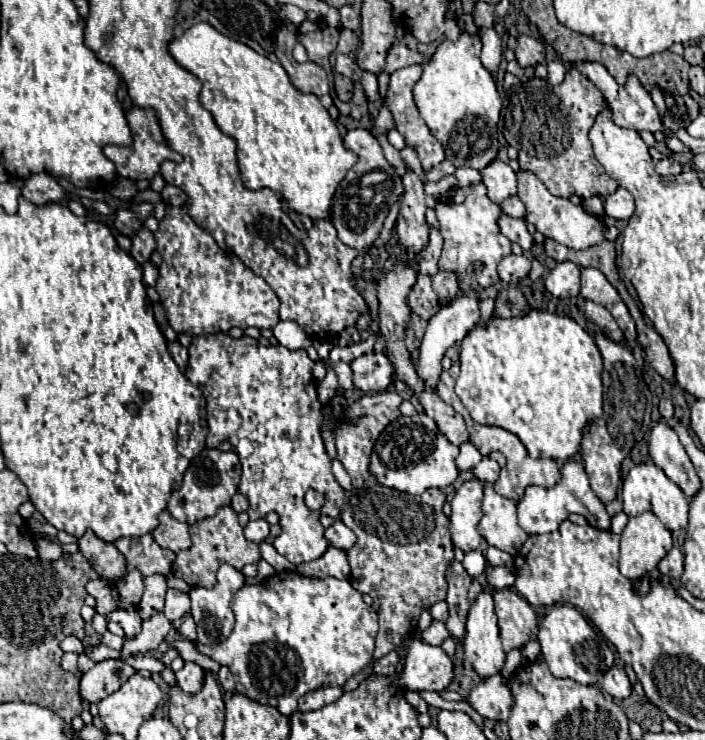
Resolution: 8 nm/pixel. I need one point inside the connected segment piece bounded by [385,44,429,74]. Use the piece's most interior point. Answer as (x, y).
(399, 56)

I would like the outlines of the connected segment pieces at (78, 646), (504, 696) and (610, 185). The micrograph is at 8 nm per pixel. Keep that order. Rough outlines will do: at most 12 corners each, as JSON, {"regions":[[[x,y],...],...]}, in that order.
{"regions":[[[67,636],[61,642],[63,652],[81,654],[85,646],[79,638]],[[497,674],[467,702],[489,720],[507,722],[513,694]],[[577,68],[517,94],[503,136],[551,194],[607,196],[601,90]]]}

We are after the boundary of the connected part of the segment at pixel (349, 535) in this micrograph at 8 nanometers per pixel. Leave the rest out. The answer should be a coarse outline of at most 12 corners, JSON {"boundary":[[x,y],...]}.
{"boundary":[[337,518],[325,528],[333,548],[349,550],[357,536]]}

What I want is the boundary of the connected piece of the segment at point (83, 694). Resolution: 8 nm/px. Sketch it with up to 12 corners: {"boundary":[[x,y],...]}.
{"boundary":[[123,660],[97,662],[81,676],[79,698],[113,694],[135,670]]}

